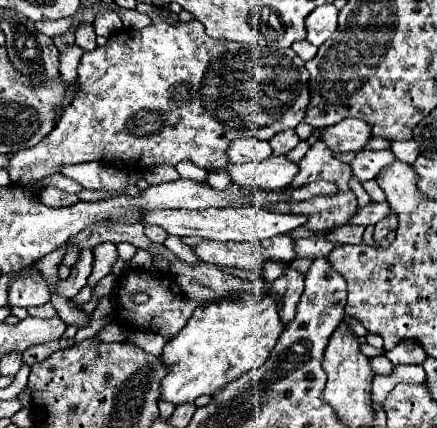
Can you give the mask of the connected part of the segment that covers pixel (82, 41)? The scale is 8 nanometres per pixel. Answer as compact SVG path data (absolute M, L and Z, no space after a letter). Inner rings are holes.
M81 23L79 29L75 31L75 43L83 49L83 51L93 51L97 45L95 45L95 31L93 31L93 25L91 23Z

